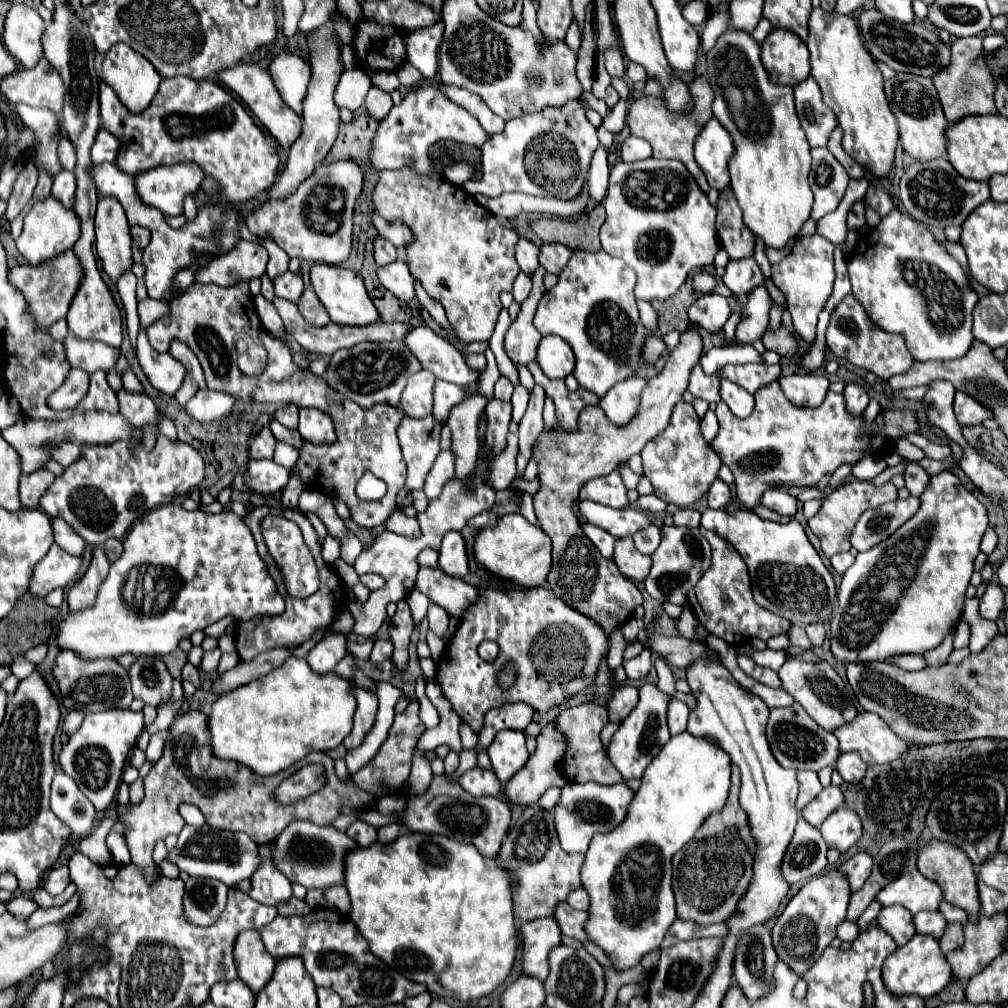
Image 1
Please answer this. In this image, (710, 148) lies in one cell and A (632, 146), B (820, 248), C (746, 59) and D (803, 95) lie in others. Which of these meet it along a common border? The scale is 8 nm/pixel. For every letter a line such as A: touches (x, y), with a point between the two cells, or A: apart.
A: apart
B: apart
C: touches (731, 142)
D: apart

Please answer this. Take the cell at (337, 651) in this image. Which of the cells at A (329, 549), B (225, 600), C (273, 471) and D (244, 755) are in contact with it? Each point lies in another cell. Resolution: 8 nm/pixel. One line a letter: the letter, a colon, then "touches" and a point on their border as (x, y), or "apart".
A: apart
B: apart
C: apart
D: touches (316, 671)

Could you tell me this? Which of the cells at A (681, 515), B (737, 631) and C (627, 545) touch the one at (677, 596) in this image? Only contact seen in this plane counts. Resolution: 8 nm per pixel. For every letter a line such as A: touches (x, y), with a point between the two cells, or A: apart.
A: touches (685, 525)
B: touches (711, 554)
C: touches (650, 568)

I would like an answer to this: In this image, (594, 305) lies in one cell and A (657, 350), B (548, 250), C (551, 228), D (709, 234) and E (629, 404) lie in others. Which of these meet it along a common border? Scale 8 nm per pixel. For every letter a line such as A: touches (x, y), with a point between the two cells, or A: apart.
A: touches (644, 350)
B: touches (566, 262)
C: touches (586, 250)
D: touches (627, 266)
E: touches (617, 383)

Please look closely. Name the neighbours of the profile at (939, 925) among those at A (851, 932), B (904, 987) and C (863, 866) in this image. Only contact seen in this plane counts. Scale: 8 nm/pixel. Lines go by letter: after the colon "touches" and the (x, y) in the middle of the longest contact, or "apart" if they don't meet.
A: apart
B: touches (928, 935)
C: apart

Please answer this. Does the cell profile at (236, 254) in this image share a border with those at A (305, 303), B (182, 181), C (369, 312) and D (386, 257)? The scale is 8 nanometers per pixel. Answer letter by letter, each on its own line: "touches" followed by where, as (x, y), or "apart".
A: apart
B: apart
C: apart
D: apart

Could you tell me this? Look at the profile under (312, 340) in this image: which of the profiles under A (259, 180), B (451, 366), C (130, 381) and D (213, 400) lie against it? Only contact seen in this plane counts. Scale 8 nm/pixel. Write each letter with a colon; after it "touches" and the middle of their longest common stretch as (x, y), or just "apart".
A: apart
B: touches (408, 332)
C: apart
D: apart

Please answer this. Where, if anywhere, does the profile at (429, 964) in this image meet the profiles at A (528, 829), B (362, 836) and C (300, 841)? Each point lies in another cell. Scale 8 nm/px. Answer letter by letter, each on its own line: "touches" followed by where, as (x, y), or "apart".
A: touches (513, 887)
B: touches (368, 847)
C: touches (345, 863)

